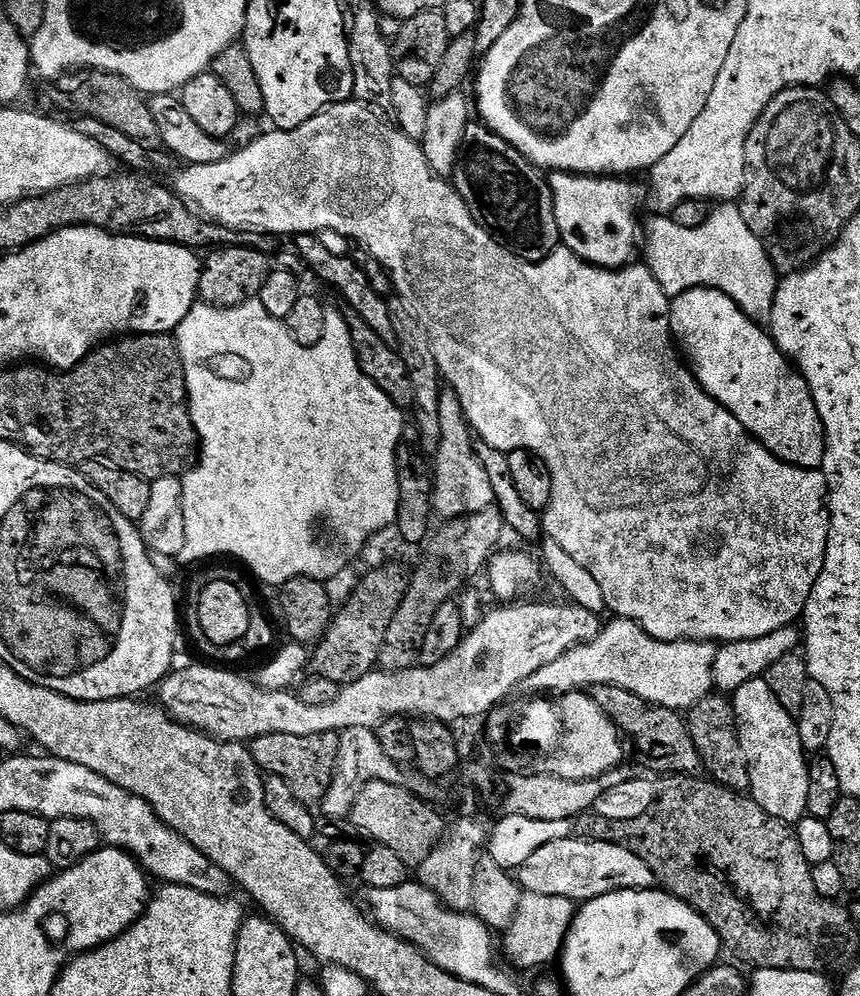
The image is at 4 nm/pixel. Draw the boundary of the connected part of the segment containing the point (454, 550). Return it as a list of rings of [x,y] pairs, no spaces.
[[[494,506],[469,516],[457,516],[441,525],[440,529],[437,527],[431,533],[420,565],[411,569],[406,598],[402,598],[402,606],[398,606],[398,614],[394,614],[390,630],[386,630],[386,642],[380,651],[379,662],[379,667],[385,672],[401,672],[417,667],[422,642],[438,610],[465,587],[463,584],[471,576],[479,572],[481,575],[487,569],[489,560],[501,547],[500,539],[506,536],[504,519]]]

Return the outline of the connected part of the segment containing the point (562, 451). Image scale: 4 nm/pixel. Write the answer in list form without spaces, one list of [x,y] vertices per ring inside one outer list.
[[[355,98],[346,100],[342,104],[332,104],[314,118],[310,118],[310,122],[306,122],[294,130],[289,132],[265,131],[264,135],[258,138],[258,142],[250,142],[250,146],[245,148],[236,148],[222,162],[189,164],[181,167],[181,172],[178,173],[179,171],[177,171],[175,173],[175,176],[177,175],[176,185],[174,185],[176,197],[193,212],[203,217],[205,221],[219,224],[221,228],[229,228],[235,232],[261,232],[264,236],[295,238],[305,234],[317,234],[324,230],[334,230],[338,234],[344,235],[349,242],[355,242],[359,247],[365,248],[388,272],[388,277],[392,279],[395,295],[411,306],[412,311],[416,313],[416,317],[420,320],[421,326],[426,330],[426,334],[430,338],[430,346],[434,350],[434,358],[440,375],[447,383],[448,380],[452,383],[449,384],[451,391],[455,392],[456,397],[462,402],[462,410],[466,414],[468,423],[472,425],[473,433],[483,443],[489,444],[490,447],[496,448],[500,452],[510,453],[514,450],[526,450],[527,452],[533,452],[538,458],[542,458],[542,462],[546,462],[546,466],[552,475],[552,497],[550,498],[550,506],[544,509],[542,513],[543,531],[546,533],[547,539],[558,542],[558,546],[562,546],[562,550],[566,550],[566,554],[570,554],[570,558],[574,558],[574,562],[578,562],[582,566],[586,566],[586,570],[590,570],[592,577],[598,581],[598,586],[602,586],[602,598],[606,598],[606,609],[609,613],[612,612],[613,617],[634,622],[639,628],[646,630],[646,634],[666,642],[702,640],[729,644],[730,642],[742,642],[754,638],[766,638],[768,634],[774,634],[776,630],[793,627],[803,617],[804,607],[810,598],[810,590],[814,590],[814,586],[818,582],[818,574],[822,574],[826,562],[830,517],[828,516],[828,483],[823,471],[815,468],[799,468],[793,464],[782,462],[777,456],[770,454],[770,450],[766,450],[766,446],[759,444],[744,429],[742,422],[738,422],[738,418],[734,418],[734,414],[730,414],[730,410],[726,410],[726,406],[722,406],[717,400],[710,398],[710,394],[704,392],[704,387],[692,375],[691,368],[682,359],[681,353],[678,351],[678,345],[672,338],[670,297],[662,290],[662,286],[658,286],[658,282],[648,267],[640,262],[632,262],[622,268],[598,268],[578,259],[573,252],[563,246],[557,247],[555,252],[550,253],[545,260],[539,260],[537,264],[531,264],[522,258],[518,258],[513,252],[507,252],[498,242],[494,242],[494,238],[490,238],[486,234],[486,230],[482,230],[482,226],[478,226],[478,222],[474,222],[474,218],[467,206],[464,205],[464,199],[462,199],[459,192],[445,177],[436,174],[430,166],[430,162],[426,162],[423,147],[417,141],[410,139],[407,134],[401,132],[395,123],[389,122],[387,124],[380,116],[383,115],[379,111],[373,110],[369,105],[360,103]]]

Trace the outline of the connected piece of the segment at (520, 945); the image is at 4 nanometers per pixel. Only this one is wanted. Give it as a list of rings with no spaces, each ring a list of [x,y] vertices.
[[[524,892],[514,913],[514,922],[510,922],[510,926],[502,932],[502,952],[508,955],[507,963],[516,970],[540,968],[551,960],[553,963],[564,947],[564,937],[568,935],[568,928],[574,922],[577,911],[577,901],[570,898]]]

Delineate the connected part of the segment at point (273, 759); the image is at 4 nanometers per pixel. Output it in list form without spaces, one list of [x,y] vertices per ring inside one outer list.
[[[337,733],[310,734],[266,734],[262,738],[251,741],[250,751],[254,762],[260,767],[261,773],[277,776],[290,786],[294,798],[309,806],[316,806],[330,790],[332,779],[336,773],[336,759],[340,737]]]

